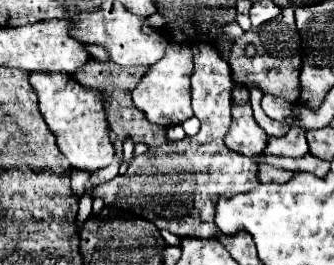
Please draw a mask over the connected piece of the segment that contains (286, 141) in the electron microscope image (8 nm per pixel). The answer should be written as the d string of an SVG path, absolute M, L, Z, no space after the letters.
M291 126L291 132L283 138L268 137L267 148L263 154L269 156L287 156L287 158L301 158L307 154L307 140L305 132L297 126Z

